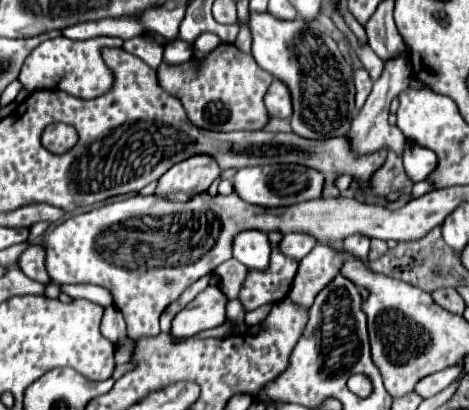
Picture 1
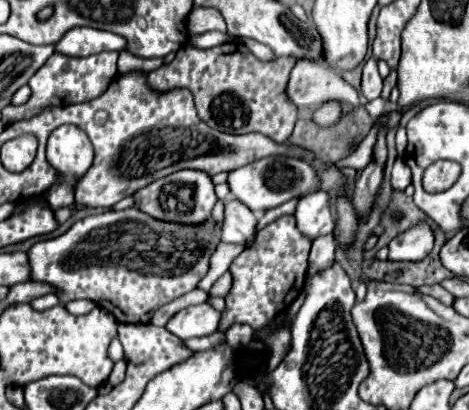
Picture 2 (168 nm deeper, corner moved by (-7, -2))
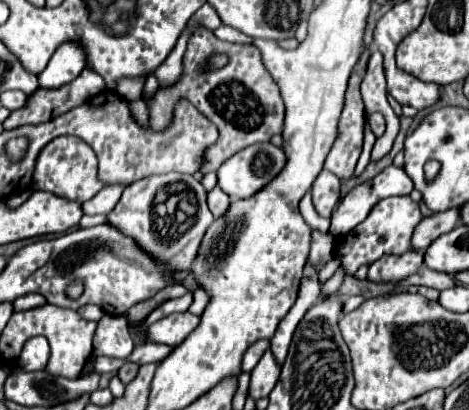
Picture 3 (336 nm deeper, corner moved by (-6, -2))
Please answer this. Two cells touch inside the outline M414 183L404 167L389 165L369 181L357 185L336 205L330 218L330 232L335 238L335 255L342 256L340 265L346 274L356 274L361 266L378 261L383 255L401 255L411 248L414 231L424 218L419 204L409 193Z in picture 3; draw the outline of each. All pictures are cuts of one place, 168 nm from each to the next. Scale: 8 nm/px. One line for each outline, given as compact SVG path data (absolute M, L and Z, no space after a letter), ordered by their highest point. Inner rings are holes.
M389 165L369 181L357 185L336 205L330 218L330 232L334 238L353 231L367 219L378 201L386 197L409 195L414 183L404 167Z
M409 195L386 197L373 206L367 219L359 223L353 231L335 238L335 255L342 256L340 265L346 274L356 274L361 266L378 261L383 255L401 255L411 248L414 231L424 218L421 216L419 204Z

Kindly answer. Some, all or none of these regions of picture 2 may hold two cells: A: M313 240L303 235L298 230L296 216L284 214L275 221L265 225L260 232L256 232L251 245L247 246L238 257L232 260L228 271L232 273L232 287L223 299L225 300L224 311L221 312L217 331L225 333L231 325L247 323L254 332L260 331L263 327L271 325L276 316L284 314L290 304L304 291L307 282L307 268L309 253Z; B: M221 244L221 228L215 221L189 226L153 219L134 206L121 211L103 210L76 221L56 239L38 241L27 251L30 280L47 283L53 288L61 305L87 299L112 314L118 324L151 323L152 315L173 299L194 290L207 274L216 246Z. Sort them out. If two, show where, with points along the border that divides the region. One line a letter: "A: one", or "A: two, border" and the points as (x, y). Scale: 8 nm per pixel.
A: one
B: one

